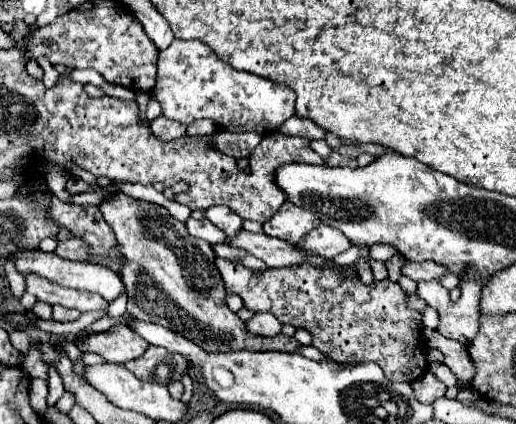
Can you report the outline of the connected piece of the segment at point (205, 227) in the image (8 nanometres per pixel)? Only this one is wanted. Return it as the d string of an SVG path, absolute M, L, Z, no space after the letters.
M188 218L186 220L186 228L188 228L188 232L192 234L192 236L196 236L196 238L202 238L202 240L208 240L212 246L214 244L218 244L218 242L226 242L228 240L228 236L220 230L220 228L216 228L210 220L194 220L194 218Z

